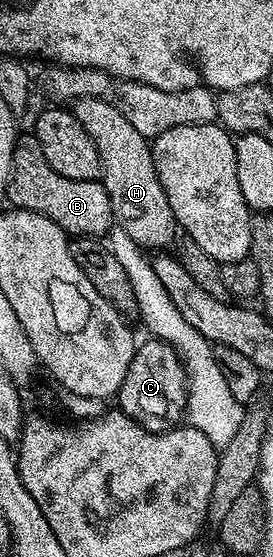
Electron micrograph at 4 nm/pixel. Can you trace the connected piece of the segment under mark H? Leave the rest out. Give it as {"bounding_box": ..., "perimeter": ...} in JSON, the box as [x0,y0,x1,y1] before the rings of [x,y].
{"bounding_box":[71,96,179,250],"perimeter":[[[88,96],[76,101],[71,111],[97,147],[101,159],[99,179],[107,190],[116,227],[127,230],[127,234],[131,234],[133,241],[142,250],[164,249],[161,248],[164,244],[178,239],[179,229],[171,210],[171,202],[167,202],[167,194],[163,194],[163,186],[157,177],[150,141],[139,134],[139,130],[135,130],[135,126],[131,126],[123,114],[119,114],[112,99],[105,99],[101,96]]]}

